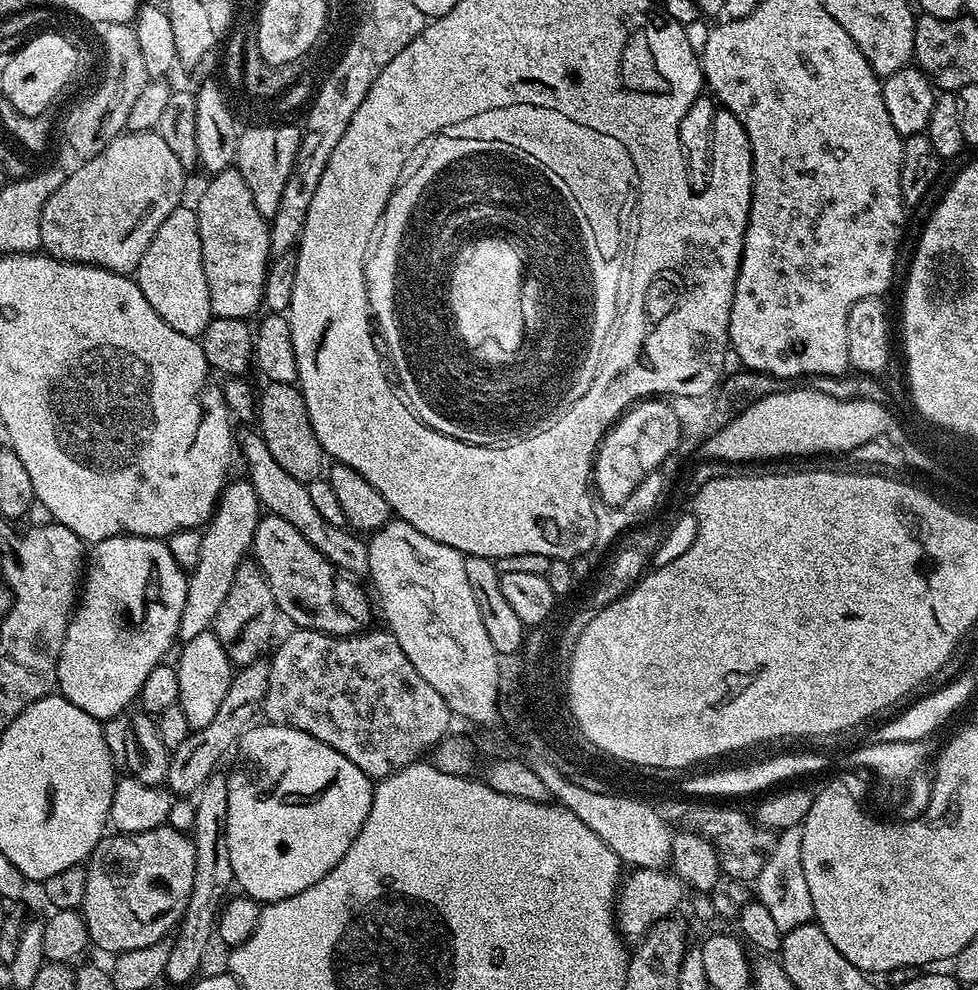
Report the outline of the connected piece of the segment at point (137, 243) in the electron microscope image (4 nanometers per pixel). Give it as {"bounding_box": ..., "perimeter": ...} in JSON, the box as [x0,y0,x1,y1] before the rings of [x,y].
{"bounding_box":[40,131,186,274],"perimeter":[[[159,131],[130,132],[115,136],[98,155],[83,161],[65,175],[62,186],[50,194],[40,219],[40,242],[43,251],[57,260],[71,260],[77,264],[93,264],[121,274],[135,273],[142,254],[150,246],[158,226],[170,218],[174,209],[181,207],[184,196],[186,170],[166,146]]]}

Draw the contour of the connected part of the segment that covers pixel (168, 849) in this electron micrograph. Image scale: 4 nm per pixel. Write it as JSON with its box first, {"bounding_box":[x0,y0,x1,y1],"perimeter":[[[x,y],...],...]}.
{"bounding_box":[82,826,194,954],"perimeter":[[[167,826],[145,832],[105,835],[88,857],[86,867],[86,898],[82,911],[88,939],[109,954],[142,950],[142,946],[150,946],[150,942],[158,942],[169,935],[184,917],[186,902],[190,902],[190,890],[194,890],[192,837]]]}

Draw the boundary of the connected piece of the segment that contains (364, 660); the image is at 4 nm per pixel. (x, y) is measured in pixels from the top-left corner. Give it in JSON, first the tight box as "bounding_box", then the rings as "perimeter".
{"bounding_box":[262,628,454,782],"perimeter":[[[296,628],[270,656],[268,689],[262,712],[271,723],[285,724],[302,730],[318,742],[326,742],[342,758],[350,758],[358,770],[379,782],[398,770],[417,763],[420,756],[436,747],[449,735],[454,715],[442,695],[418,674],[410,659],[403,653],[396,637],[388,630],[365,630],[359,636],[331,636],[318,630]]]}

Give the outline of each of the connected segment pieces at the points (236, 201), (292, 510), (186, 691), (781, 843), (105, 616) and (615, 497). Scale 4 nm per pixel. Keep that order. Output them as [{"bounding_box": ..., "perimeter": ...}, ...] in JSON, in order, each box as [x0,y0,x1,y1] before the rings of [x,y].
[{"bounding_box":[194,166,272,321],"perimeter":[[[235,166],[222,169],[210,180],[200,192],[200,201],[194,204],[202,238],[202,270],[206,270],[206,286],[210,290],[210,310],[218,319],[247,321],[261,311],[264,303],[264,283],[272,256],[269,221],[258,214],[250,186],[246,186],[246,178]]]},{"bounding_box":[238,430,368,578],"perimeter":[[[244,430],[241,436],[239,433],[238,456],[239,459],[240,456],[244,459],[244,464],[248,467],[246,479],[254,486],[254,494],[271,515],[286,518],[286,522],[290,522],[290,526],[294,526],[294,530],[298,530],[298,534],[302,534],[302,538],[306,538],[306,542],[314,546],[314,550],[323,554],[341,572],[353,578],[368,576],[367,543],[353,535],[347,527],[333,526],[330,522],[326,522],[326,518],[322,518],[322,514],[318,514],[314,502],[310,499],[308,486],[298,482],[298,478],[290,478],[290,474],[286,474],[286,470],[278,466],[274,454],[270,454],[270,449],[267,448],[259,431]]]},{"bounding_box":[174,630,234,730],"perimeter":[[[211,630],[198,634],[198,638],[183,641],[182,647],[180,657],[174,660],[180,695],[178,703],[186,714],[189,729],[195,730],[207,726],[214,714],[218,714],[218,706],[222,706],[222,698],[226,698],[226,690],[230,690],[234,665],[222,642],[218,642],[215,632]]]},{"bounding_box":[754,826,814,933],"perimeter":[[[790,826],[777,835],[774,850],[770,850],[766,866],[762,866],[754,881],[754,896],[762,906],[770,910],[775,925],[782,933],[813,923],[814,902],[810,902],[810,886],[806,886],[806,873],[802,871],[801,826]]]},{"bounding_box":[56,536,188,722],"perimeter":[[[111,536],[105,540],[95,541],[91,545],[86,556],[86,571],[82,576],[82,587],[78,592],[78,603],[73,611],[71,620],[68,621],[66,638],[62,642],[62,650],[58,654],[56,663],[56,688],[59,695],[64,696],[78,710],[86,710],[95,720],[109,722],[119,714],[123,708],[128,708],[139,697],[142,690],[142,682],[146,682],[150,670],[158,666],[165,659],[164,656],[172,648],[172,643],[177,643],[180,634],[180,619],[182,618],[182,606],[186,606],[186,594],[188,593],[188,576],[185,569],[174,562],[174,554],[170,554],[167,543],[155,536]]]},{"bounding_box":[592,398,684,508],"perimeter":[[[646,398],[627,409],[620,419],[605,433],[593,463],[592,484],[599,501],[613,508],[623,507],[627,498],[635,490],[638,483],[652,472],[661,469],[665,460],[669,459],[678,446],[684,424],[677,416],[671,403],[664,403],[660,398]]]}]

